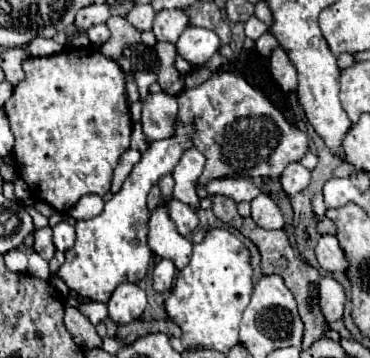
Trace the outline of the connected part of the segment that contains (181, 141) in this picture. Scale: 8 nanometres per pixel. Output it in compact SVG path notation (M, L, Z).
M176 122L174 138L152 142L150 148L142 154L142 160L134 166L134 170L126 178L120 192L106 202L104 212L98 214L96 218L78 220L74 224L76 244L70 250L66 250L66 262L52 276L62 278L68 284L68 288L76 290L82 298L92 302L108 302L116 286L124 282L132 284L140 282L146 276L148 264L152 260L152 250L148 246L148 220L150 220L147 208L148 192L154 184L158 184L160 176L174 170L182 152L192 146L192 136L194 126Z

